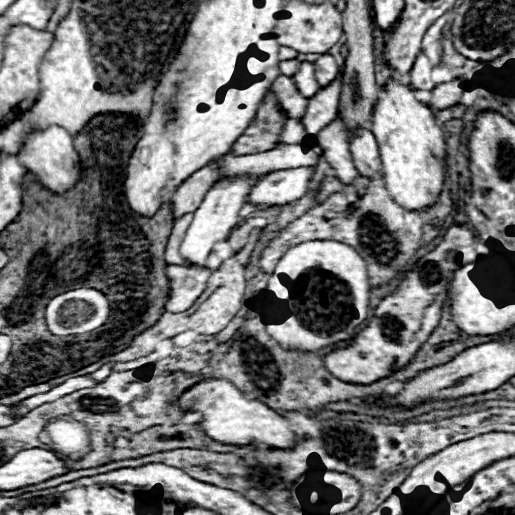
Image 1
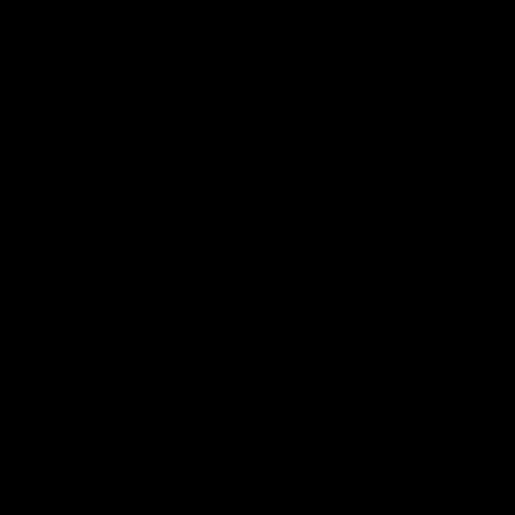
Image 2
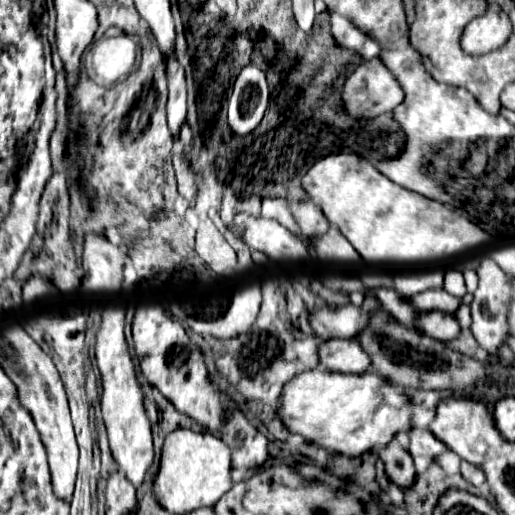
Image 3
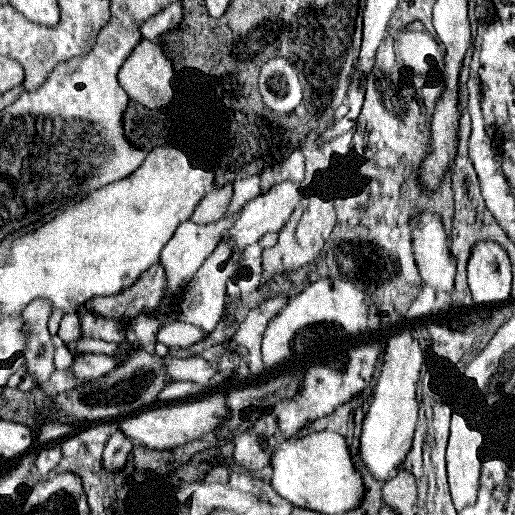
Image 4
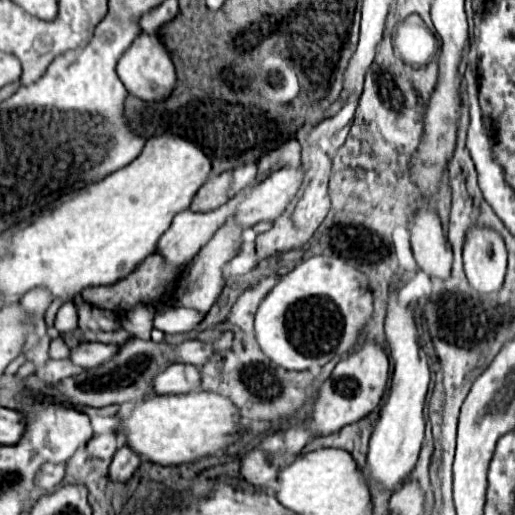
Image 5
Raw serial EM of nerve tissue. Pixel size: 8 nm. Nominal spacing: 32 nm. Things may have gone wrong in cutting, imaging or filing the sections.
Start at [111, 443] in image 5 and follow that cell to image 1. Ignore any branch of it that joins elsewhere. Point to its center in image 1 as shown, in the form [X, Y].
[421, 76]

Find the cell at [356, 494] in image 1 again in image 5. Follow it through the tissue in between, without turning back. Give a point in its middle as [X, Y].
[485, 254]

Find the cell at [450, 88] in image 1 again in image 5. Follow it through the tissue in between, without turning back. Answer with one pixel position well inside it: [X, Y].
[124, 466]

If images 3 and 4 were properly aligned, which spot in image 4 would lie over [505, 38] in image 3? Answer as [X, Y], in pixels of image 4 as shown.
[15, 10]

